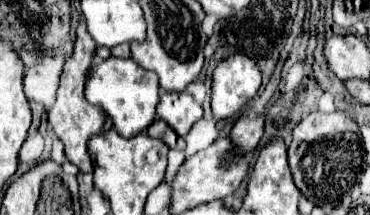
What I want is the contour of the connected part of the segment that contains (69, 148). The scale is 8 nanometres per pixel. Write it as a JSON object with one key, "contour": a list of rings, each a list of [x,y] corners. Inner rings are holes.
{"contour":[[[80,21],[78,29],[76,29],[76,43],[74,43],[74,53],[72,57],[66,59],[64,63],[64,71],[60,75],[60,87],[58,87],[58,97],[54,107],[48,113],[48,121],[54,129],[54,133],[58,135],[58,139],[64,143],[64,153],[68,157],[70,163],[74,163],[82,173],[92,173],[92,159],[88,155],[88,141],[90,137],[112,129],[112,119],[96,105],[88,103],[84,97],[84,81],[88,75],[88,69],[92,65],[92,57],[94,57],[94,49],[96,49],[96,41],[92,41],[92,37],[86,31],[84,21]]]}

